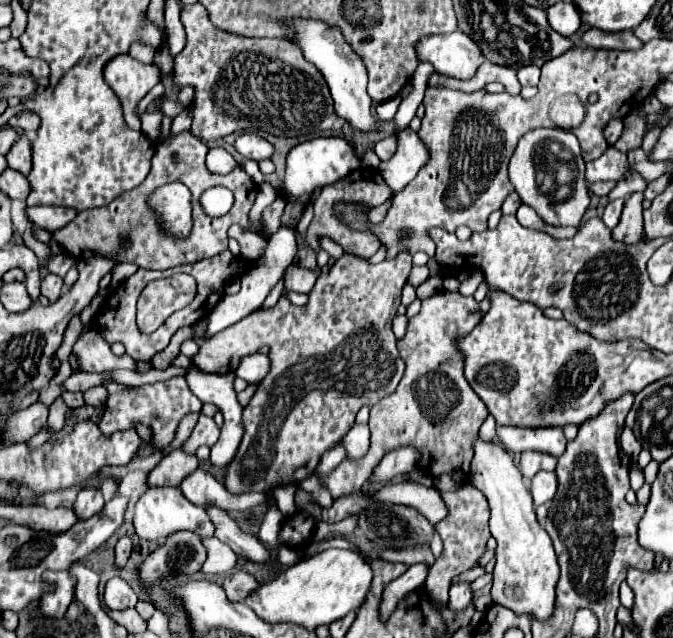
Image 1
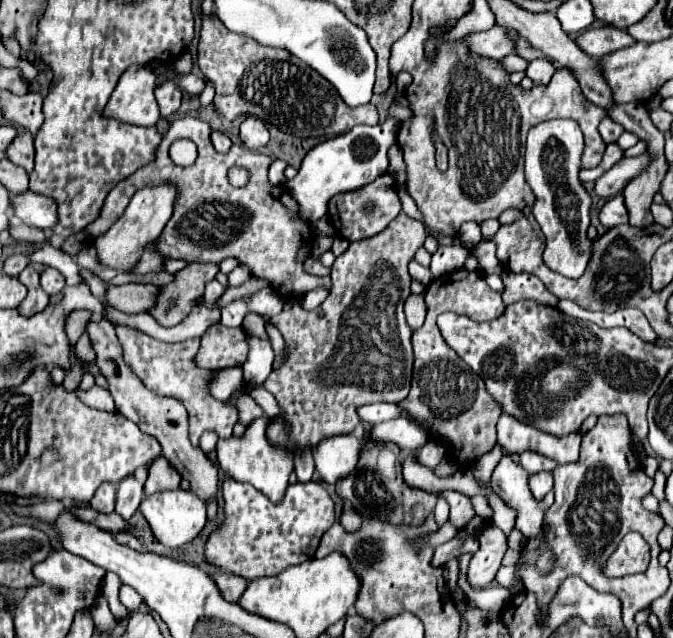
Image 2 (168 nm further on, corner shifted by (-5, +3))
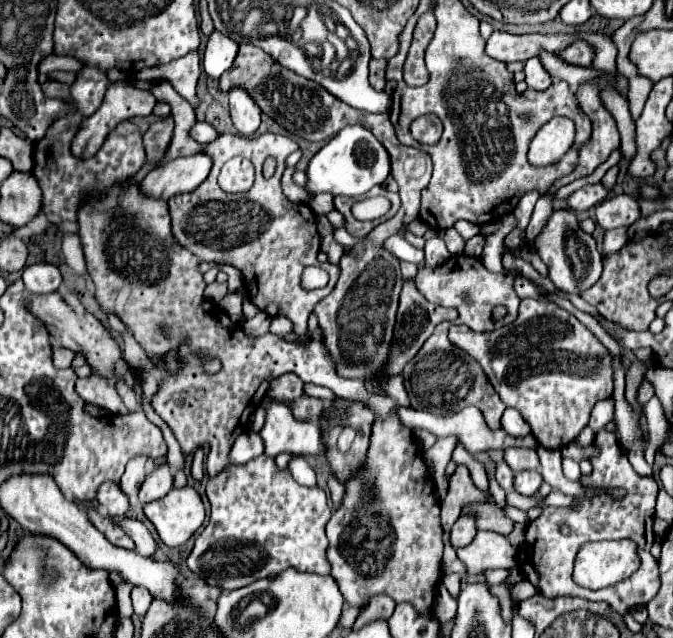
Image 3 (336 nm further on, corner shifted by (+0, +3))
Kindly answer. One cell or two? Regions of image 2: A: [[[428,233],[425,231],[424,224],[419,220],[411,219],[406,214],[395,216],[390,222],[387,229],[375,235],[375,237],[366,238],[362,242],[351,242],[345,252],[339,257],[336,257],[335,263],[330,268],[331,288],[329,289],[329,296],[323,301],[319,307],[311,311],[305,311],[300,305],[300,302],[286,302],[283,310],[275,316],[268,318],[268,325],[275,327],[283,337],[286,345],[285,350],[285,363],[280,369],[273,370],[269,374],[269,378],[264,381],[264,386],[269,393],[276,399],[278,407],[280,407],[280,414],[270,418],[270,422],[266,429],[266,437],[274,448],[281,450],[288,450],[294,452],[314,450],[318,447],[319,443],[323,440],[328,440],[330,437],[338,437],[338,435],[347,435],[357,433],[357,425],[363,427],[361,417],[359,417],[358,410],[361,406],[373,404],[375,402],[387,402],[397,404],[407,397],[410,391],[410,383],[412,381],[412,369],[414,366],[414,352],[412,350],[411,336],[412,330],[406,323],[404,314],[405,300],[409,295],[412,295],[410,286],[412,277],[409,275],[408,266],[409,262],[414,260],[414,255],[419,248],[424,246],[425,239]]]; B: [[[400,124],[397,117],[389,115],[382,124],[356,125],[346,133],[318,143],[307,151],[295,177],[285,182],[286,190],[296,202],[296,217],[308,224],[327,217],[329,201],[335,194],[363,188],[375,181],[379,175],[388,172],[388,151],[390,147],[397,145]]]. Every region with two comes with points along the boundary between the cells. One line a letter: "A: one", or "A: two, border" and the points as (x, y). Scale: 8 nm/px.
A: one
B: one

